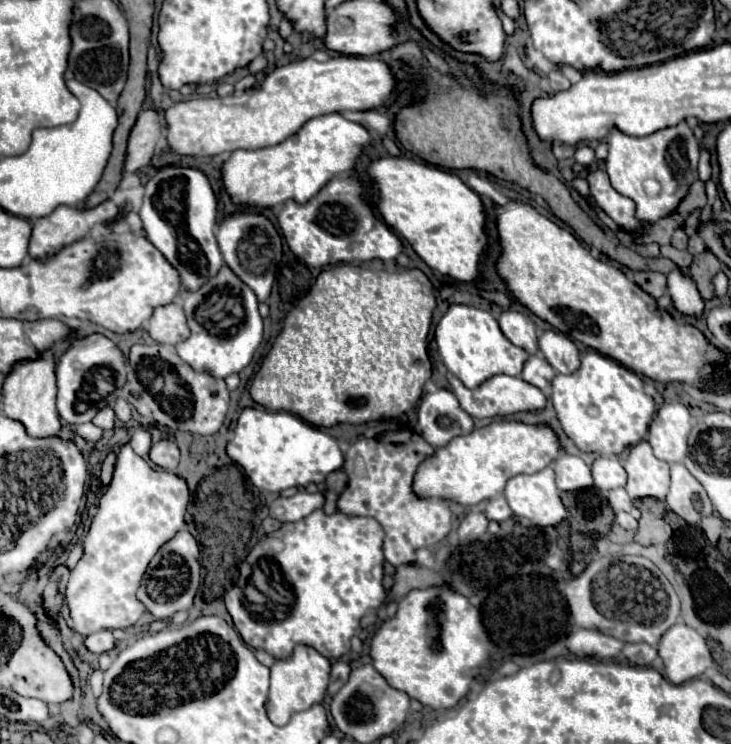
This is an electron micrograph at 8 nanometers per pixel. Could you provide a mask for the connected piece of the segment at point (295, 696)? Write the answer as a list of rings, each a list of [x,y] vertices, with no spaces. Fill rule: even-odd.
[[[297,646],[291,658],[277,660],[271,666],[271,686],[269,686],[269,698],[265,702],[269,720],[275,726],[285,726],[285,722],[289,722],[289,718],[295,712],[307,710],[313,704],[323,704],[329,684],[329,672],[331,672],[331,662],[309,646]]]

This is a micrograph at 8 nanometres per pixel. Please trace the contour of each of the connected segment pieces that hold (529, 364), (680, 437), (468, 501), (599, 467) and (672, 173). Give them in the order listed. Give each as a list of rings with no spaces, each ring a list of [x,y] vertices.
[[[529,356],[527,362],[525,362],[525,368],[521,372],[521,378],[525,382],[541,388],[543,392],[549,390],[549,384],[551,384],[553,376],[555,376],[555,370],[541,356]]]
[[[681,402],[665,404],[649,428],[649,444],[659,460],[681,462],[687,454],[687,438],[691,430],[691,414]]]
[[[493,422],[465,436],[453,438],[425,458],[413,478],[413,492],[419,498],[441,498],[455,500],[461,506],[475,506],[483,500],[501,496],[509,478],[543,470],[559,452],[559,440],[549,426]]]
[[[601,456],[601,458],[597,458],[593,462],[591,470],[593,470],[595,486],[603,488],[603,490],[621,488],[627,482],[627,474],[625,474],[625,468],[623,468],[619,458],[605,458],[605,456]]]
[[[687,122],[659,130],[645,138],[627,136],[619,130],[613,130],[607,142],[609,156],[605,160],[605,170],[609,174],[611,186],[621,196],[627,196],[635,202],[635,216],[647,224],[659,222],[675,212],[691,184],[697,180],[699,144]]]

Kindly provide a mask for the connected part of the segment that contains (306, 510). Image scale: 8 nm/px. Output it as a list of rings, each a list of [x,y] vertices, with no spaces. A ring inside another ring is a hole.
[[[297,492],[289,498],[279,496],[277,500],[273,500],[273,504],[269,506],[269,514],[281,522],[291,522],[291,520],[301,520],[305,516],[309,516],[315,508],[321,508],[325,502],[323,492]]]

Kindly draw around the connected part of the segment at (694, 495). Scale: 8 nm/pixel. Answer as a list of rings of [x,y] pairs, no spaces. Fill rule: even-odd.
[[[671,464],[671,490],[665,498],[665,504],[687,524],[697,524],[701,518],[713,514],[705,488],[683,464]]]

